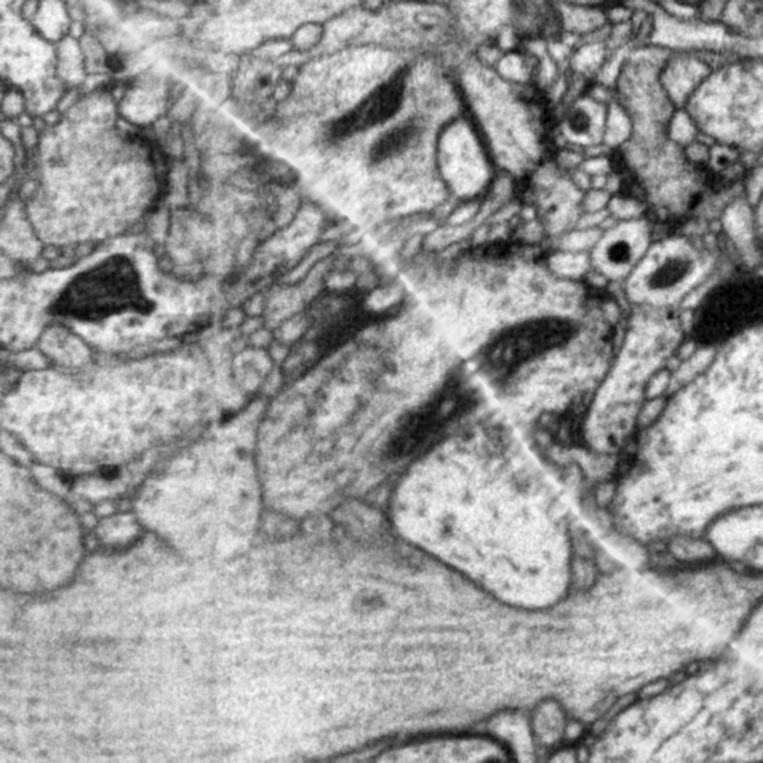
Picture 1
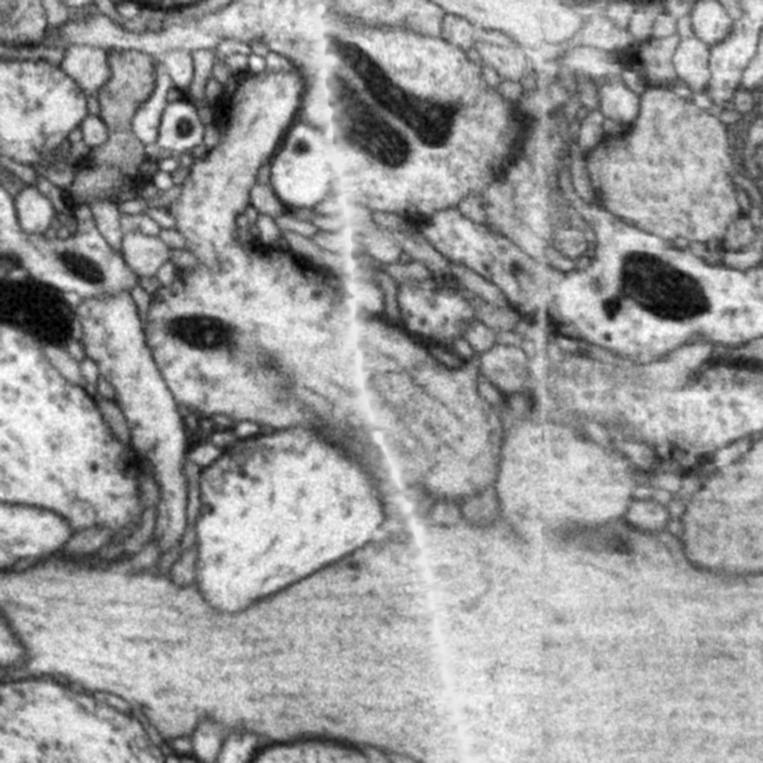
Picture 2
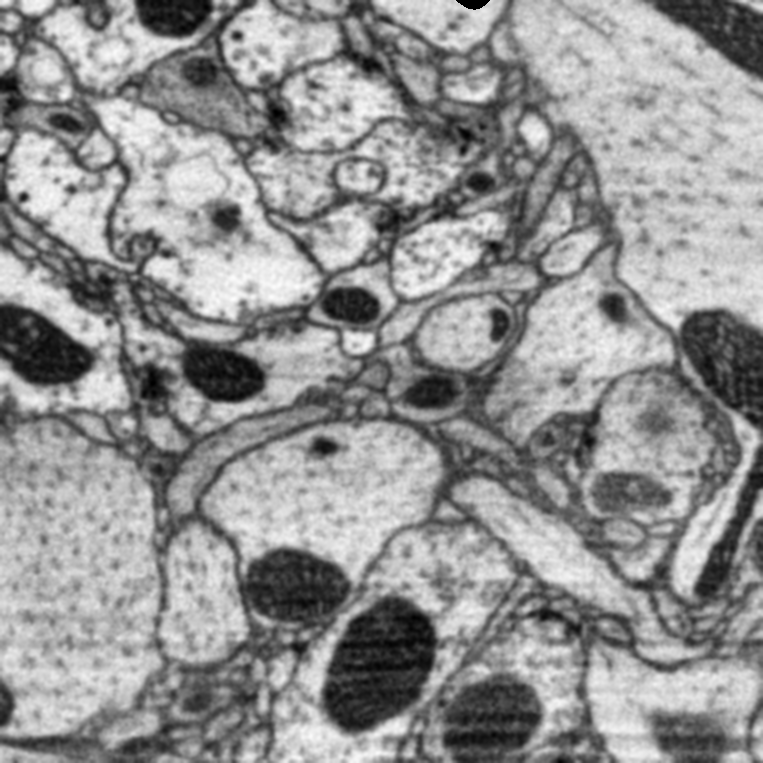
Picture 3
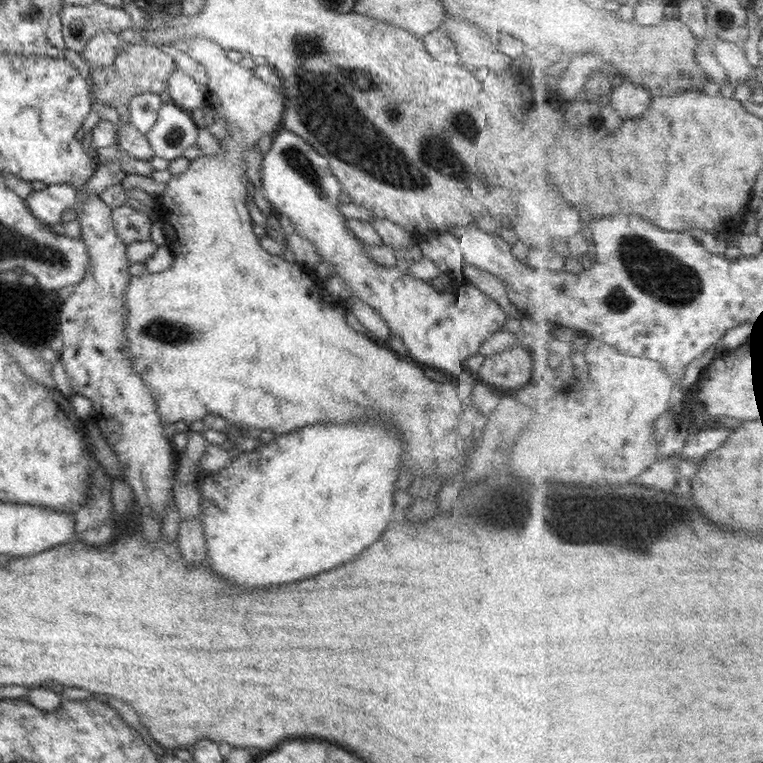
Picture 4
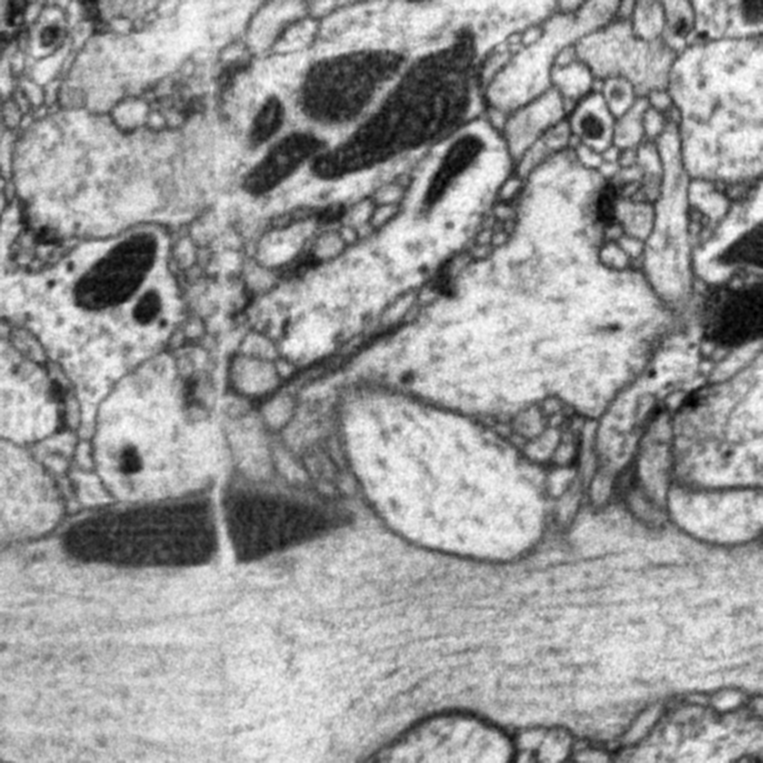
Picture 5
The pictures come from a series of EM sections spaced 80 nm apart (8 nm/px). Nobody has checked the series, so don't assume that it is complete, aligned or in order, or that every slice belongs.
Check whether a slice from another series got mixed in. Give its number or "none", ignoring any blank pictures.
3

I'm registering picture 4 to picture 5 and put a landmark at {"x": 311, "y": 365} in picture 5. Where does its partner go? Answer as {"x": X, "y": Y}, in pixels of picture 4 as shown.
{"x": 449, "y": 375}

